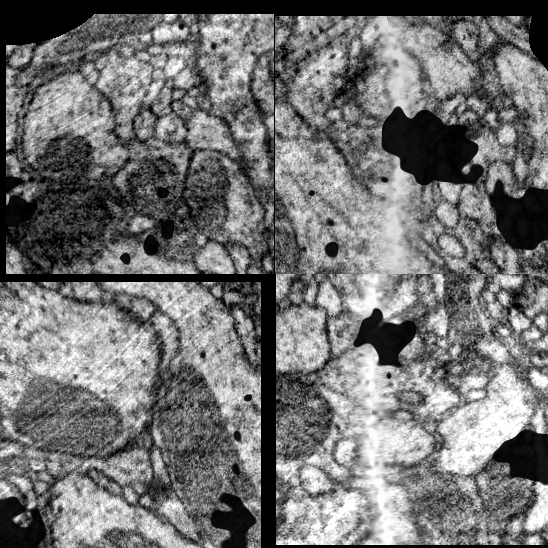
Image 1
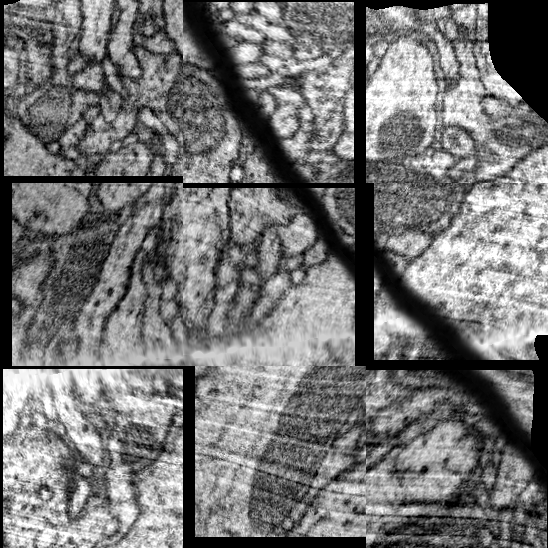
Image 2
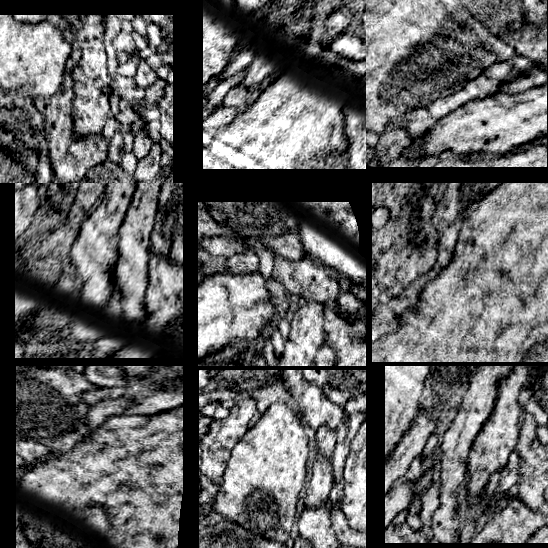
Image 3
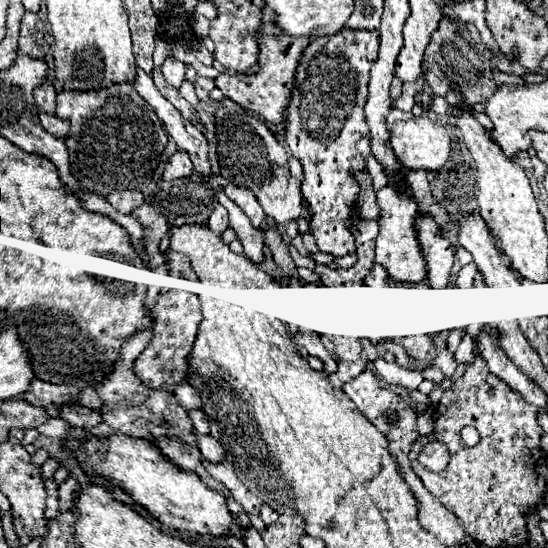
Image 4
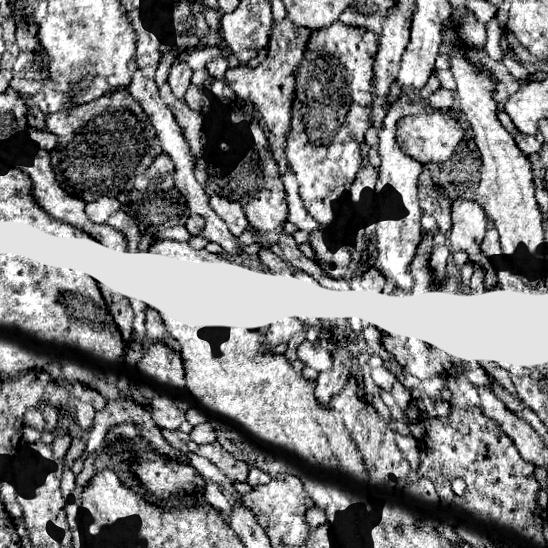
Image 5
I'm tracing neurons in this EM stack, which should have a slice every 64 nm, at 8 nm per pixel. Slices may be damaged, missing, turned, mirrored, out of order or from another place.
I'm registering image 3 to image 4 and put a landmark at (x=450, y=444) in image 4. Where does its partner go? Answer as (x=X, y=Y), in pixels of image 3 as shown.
(x=401, y=225)

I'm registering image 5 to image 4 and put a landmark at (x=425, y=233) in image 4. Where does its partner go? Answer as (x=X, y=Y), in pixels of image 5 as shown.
(x=423, y=236)

